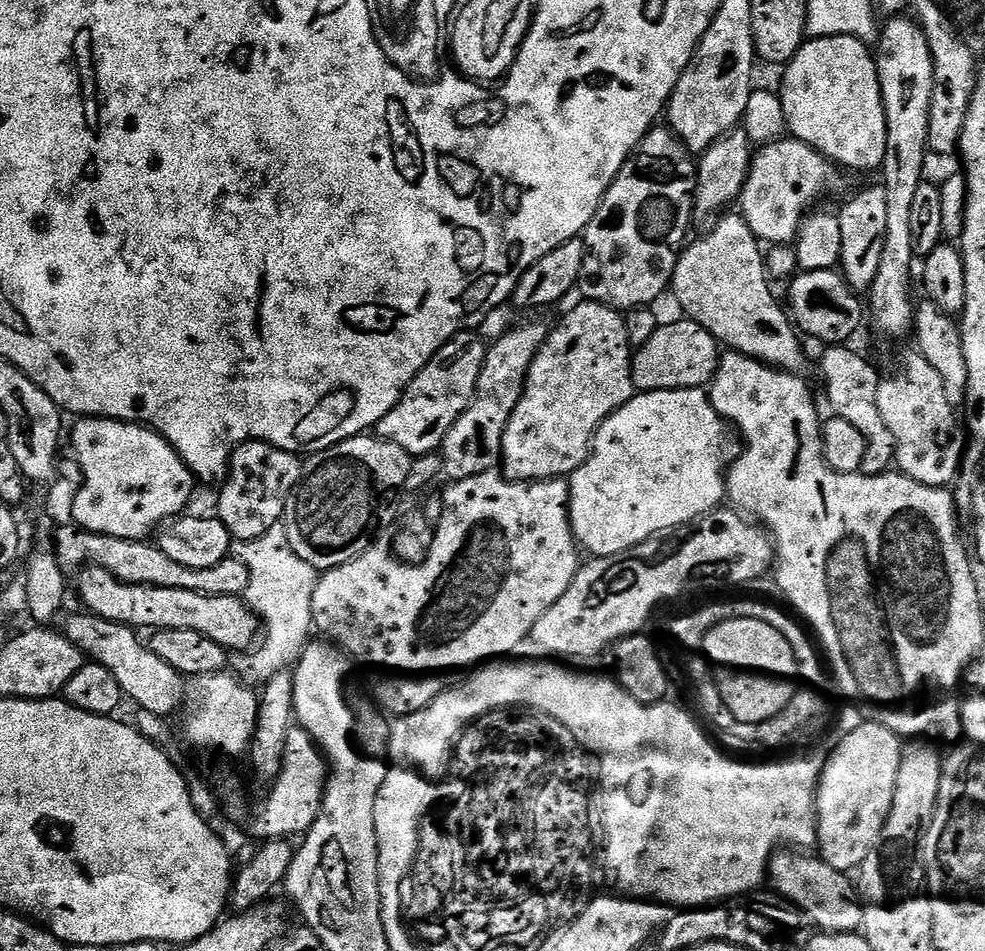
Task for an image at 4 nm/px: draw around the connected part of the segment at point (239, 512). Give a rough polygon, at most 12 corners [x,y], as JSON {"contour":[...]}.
{"contour":[[262,440],[236,447],[219,485],[233,541],[283,521],[302,460]]}

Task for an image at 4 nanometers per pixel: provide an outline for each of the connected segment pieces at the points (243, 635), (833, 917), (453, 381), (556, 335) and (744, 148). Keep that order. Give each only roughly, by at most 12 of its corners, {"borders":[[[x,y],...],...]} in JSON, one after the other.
{"borders":[[[83,569],[87,611],[137,630],[198,630],[248,652],[262,621],[238,596],[127,584]],[[780,850],[771,887],[822,932],[860,932],[857,885],[815,855]],[[447,340],[375,435],[431,456],[470,406],[489,345]],[[580,302],[510,414],[510,480],[571,477],[632,399],[624,316]],[[743,127],[696,165],[692,218],[708,226],[739,201],[754,145]]]}

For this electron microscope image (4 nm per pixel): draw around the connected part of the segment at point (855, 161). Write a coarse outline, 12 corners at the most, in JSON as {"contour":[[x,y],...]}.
{"contour":[[805,41],[778,95],[789,133],[849,170],[879,169],[875,57]]}

